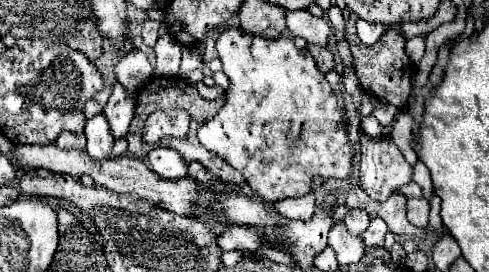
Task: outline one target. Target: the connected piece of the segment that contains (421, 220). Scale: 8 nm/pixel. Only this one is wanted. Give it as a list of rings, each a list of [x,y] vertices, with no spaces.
[[[407,198],[407,218],[417,228],[425,228],[429,222],[429,200],[427,198]]]

